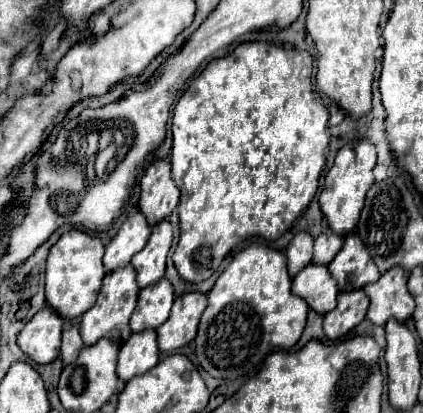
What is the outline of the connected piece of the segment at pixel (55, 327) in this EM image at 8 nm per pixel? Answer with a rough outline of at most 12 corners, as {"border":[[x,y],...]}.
{"border":[[44,307],[20,331],[38,365],[60,355],[64,319]]}

